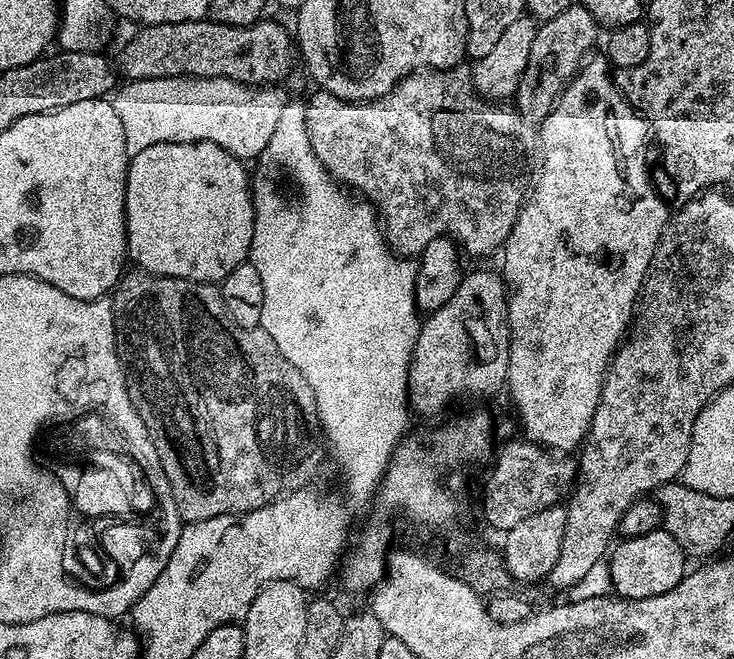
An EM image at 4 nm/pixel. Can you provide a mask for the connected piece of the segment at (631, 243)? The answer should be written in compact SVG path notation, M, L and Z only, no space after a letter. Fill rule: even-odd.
M593 55L585 59L580 65L580 71L565 83L563 92L556 100L556 105L550 114L538 126L538 160L540 156L540 177L535 177L534 187L525 199L524 207L520 209L518 218L514 222L508 241L504 243L504 268L502 275L504 283L510 293L508 298L508 382L507 395L512 395L512 404L516 407L516 416L520 419L523 439L532 444L540 444L543 448L551 448L553 452L572 454L583 445L588 428L592 425L594 410L600 401L600 385L604 382L604 374L618 347L625 339L620 330L624 327L624 320L632 318L634 313L628 308L632 302L632 295L644 286L645 274L650 262L654 258L656 244L660 242L660 235L664 233L664 226L670 219L670 208L664 205L664 200L658 193L646 190L639 195L630 192L630 186L644 186L648 182L648 164L644 159L648 152L644 143L650 140L650 125L635 108L628 105L628 100L616 85L610 65L603 55ZM609 250L615 259L624 263L624 267L616 271L601 267L602 253Z

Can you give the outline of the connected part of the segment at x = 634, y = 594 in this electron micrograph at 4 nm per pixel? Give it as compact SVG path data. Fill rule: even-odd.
M657 530L638 538L624 538L619 542L620 545L617 543L611 549L607 561L615 595L625 596L627 600L654 598L658 594L666 594L666 590L674 590L674 586L678 586L680 579L686 575L686 557L682 546L678 546L678 542L674 542L668 532Z

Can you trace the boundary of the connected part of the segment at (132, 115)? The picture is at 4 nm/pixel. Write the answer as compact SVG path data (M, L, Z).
M221 76L133 80L123 86L117 89L112 101L118 118L122 121L126 150L130 158L149 146L164 142L210 141L222 146L228 153L250 162L250 159L263 155L275 127L278 126L282 110L288 103L288 97L279 87L242 84Z

